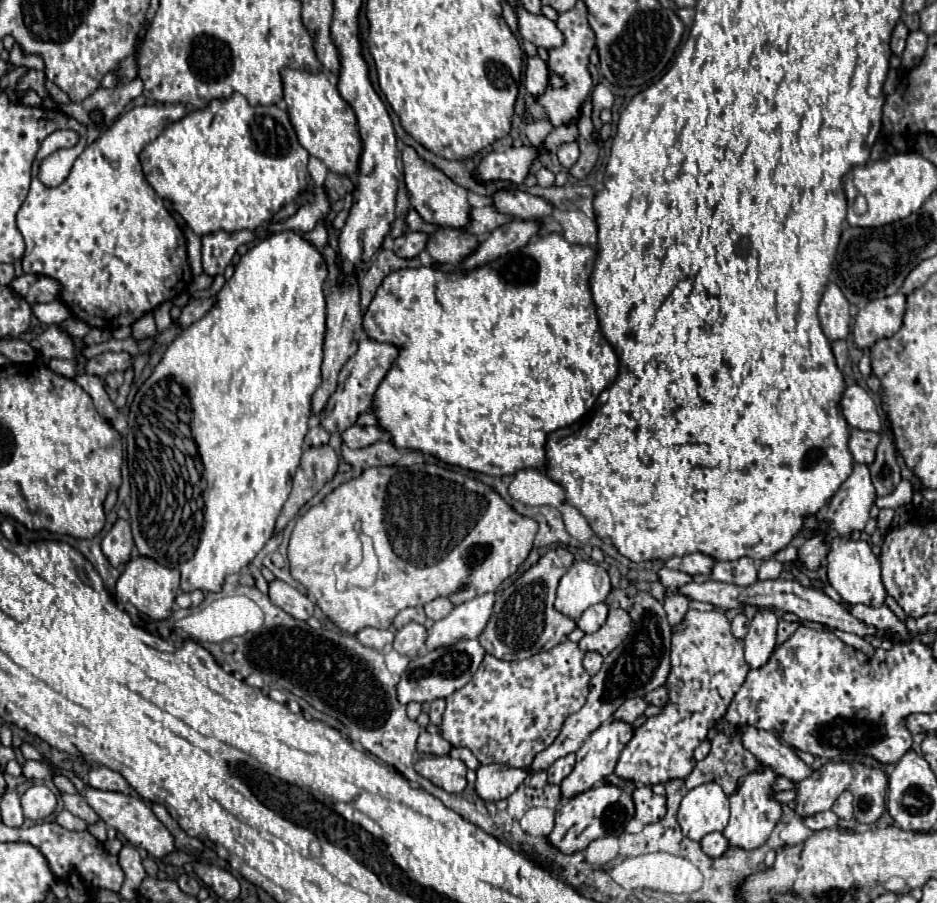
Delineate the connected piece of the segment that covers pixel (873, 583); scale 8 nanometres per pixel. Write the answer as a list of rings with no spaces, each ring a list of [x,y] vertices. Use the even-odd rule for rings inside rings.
[[[834,536],[830,540],[830,550],[828,550],[826,562],[828,562],[828,582],[846,602],[870,604],[870,606],[884,604],[882,598],[886,596],[886,588],[880,580],[880,562],[872,554],[868,542],[852,540],[846,536]]]

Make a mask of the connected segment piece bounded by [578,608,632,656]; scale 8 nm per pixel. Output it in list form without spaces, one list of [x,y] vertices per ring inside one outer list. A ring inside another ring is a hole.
[[[610,608],[606,624],[598,632],[586,634],[578,642],[578,646],[584,652],[594,650],[594,652],[600,652],[602,656],[608,656],[628,636],[630,628],[632,628],[632,620],[630,620],[628,610],[624,610],[624,608]]]

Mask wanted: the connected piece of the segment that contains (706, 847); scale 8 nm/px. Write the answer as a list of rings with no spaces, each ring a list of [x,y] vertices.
[[[712,832],[712,834],[706,834],[702,840],[700,840],[700,846],[702,846],[702,852],[710,858],[720,858],[726,850],[728,850],[728,842],[726,838],[720,834],[720,832]]]

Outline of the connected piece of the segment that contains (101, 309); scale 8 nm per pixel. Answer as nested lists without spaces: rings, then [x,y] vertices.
[[[182,104],[136,106],[124,112],[98,140],[84,148],[68,178],[56,188],[44,186],[34,174],[36,160],[32,164],[30,192],[16,214],[18,230],[26,242],[22,270],[26,274],[40,274],[56,280],[62,288],[60,300],[68,306],[74,318],[92,328],[114,332],[120,326],[132,326],[158,304],[182,294],[186,290],[186,276],[188,284],[192,280],[192,272],[186,262],[186,238],[176,220],[164,208],[162,200],[156,196],[154,188],[146,182],[138,160],[142,148],[152,142],[166,124],[176,122],[186,112],[188,108]]]

